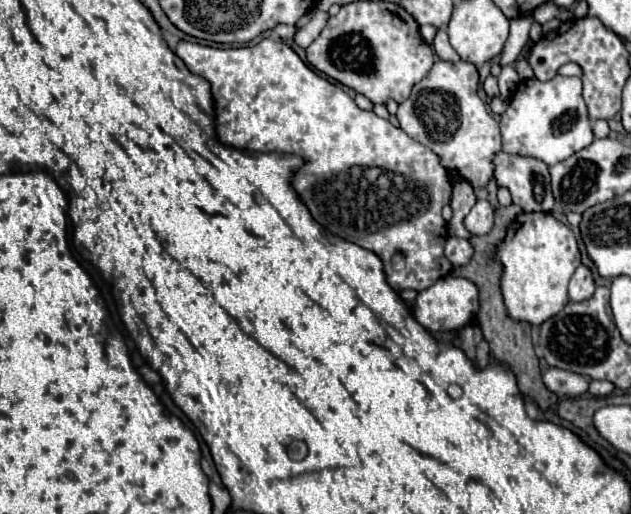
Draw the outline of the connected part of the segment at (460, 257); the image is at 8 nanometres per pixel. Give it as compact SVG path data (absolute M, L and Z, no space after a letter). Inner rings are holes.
M450 237L450 239L446 241L444 253L446 253L446 257L450 259L452 265L458 265L458 267L460 267L460 265L468 265L468 263L470 263L474 249L472 249L472 245L470 245L468 239Z

